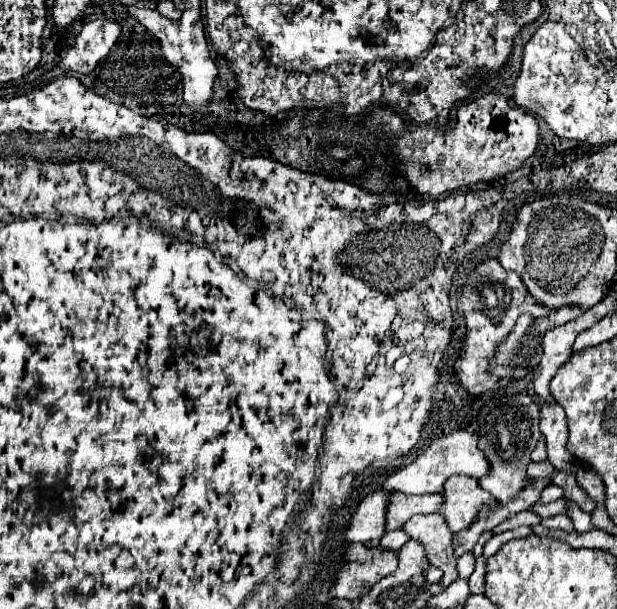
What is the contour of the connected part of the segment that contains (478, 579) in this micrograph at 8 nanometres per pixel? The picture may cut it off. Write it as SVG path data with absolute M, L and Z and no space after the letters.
M486 557L476 559L476 569L468 579L472 593L484 593L484 587L486 587L486 561L488 561Z

